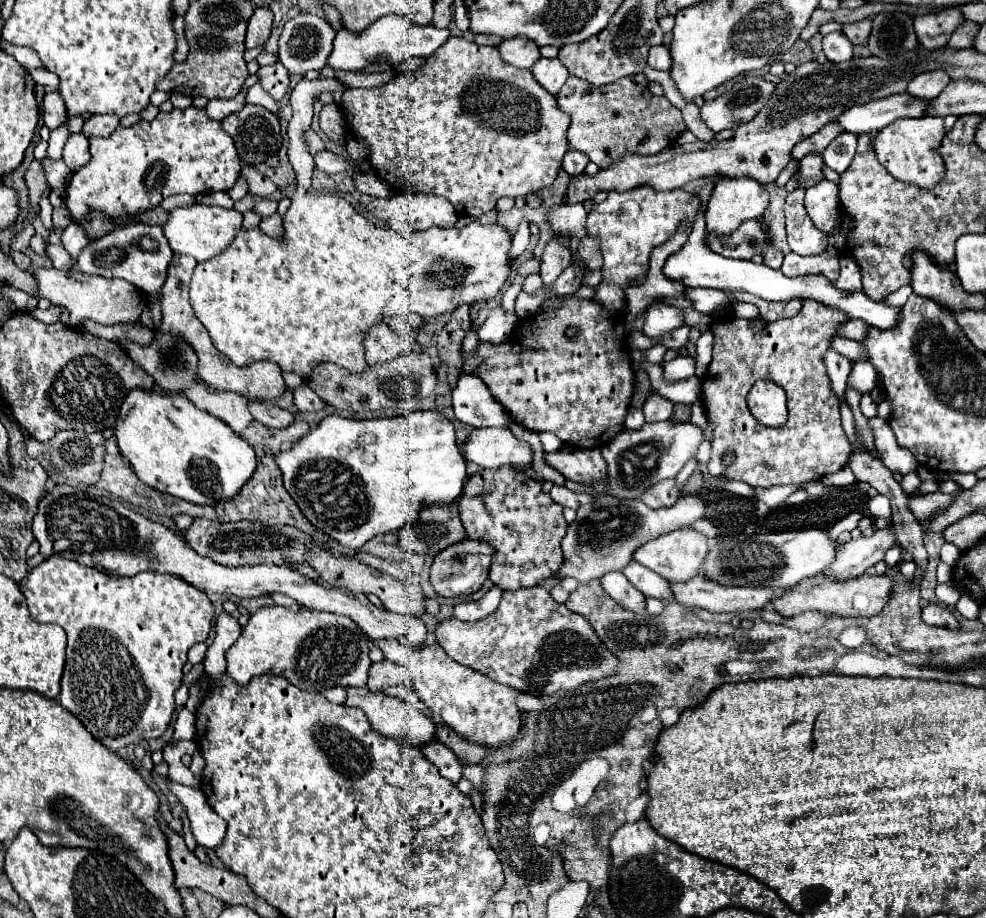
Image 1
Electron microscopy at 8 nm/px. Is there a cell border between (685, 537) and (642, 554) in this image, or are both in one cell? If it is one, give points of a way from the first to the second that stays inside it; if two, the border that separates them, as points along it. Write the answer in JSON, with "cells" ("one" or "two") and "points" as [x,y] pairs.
{"cells":"one","points":[[664,546]]}

